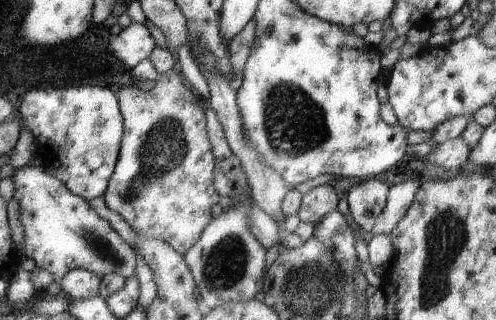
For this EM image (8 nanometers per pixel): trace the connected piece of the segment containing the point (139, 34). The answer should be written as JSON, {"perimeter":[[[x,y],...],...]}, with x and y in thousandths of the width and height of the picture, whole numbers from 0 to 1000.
{"perimeter":[[[272,69],[250,88],[246,106],[226,119],[222,131],[222,156],[234,169],[238,188],[246,188],[254,213],[262,216],[300,181],[315,147],[294,75]]]}

